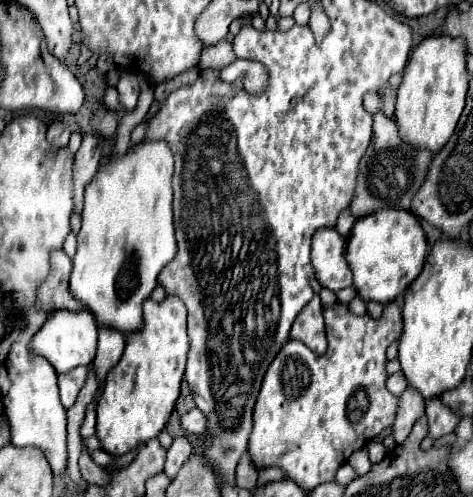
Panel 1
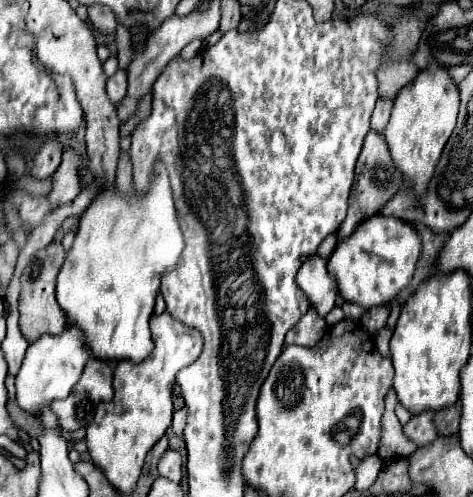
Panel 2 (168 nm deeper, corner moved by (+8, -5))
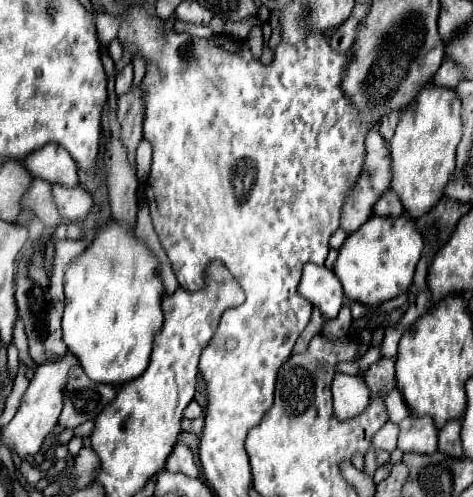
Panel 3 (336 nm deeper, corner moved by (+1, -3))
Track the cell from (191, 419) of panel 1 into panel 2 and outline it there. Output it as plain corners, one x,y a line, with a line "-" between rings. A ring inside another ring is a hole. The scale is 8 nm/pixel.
186,408
174,412
174,416
172,416
172,430
174,430
174,434
182,436
184,428
186,428
186,422
188,422
188,410

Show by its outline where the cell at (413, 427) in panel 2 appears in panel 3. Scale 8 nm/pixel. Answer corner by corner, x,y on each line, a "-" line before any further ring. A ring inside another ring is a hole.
407,416
405,420
401,420
397,448
401,452
437,452
437,428
431,416

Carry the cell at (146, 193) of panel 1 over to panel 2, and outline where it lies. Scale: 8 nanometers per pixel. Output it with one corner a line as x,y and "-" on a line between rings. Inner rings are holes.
156,162
152,172
152,182
144,196
138,194
126,196
116,188
102,188
96,194
96,198
80,218
74,244
66,254
64,266
58,274
56,300
66,312
68,322
84,330
84,338
98,360
118,362
122,358
128,358
132,362
142,362
152,352
152,336
150,336
148,320
154,310
154,300
158,294
160,280
168,270
176,266
176,260
182,254
182,250
184,250
184,238
178,226
178,218
172,202
172,190
162,162

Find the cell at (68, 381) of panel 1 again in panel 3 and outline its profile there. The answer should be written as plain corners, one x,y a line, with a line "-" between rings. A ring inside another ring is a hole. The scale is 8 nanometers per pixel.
79,364
71,366
69,382
65,386
65,406
59,416
63,428
75,428
95,416
117,396
109,384
93,384

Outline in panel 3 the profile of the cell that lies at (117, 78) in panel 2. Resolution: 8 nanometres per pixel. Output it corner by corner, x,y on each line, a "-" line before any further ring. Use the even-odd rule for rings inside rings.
127,64
121,72
117,72
117,76
115,76
115,90
117,90
117,94
121,96
121,94
125,94
129,88
131,88
131,82
133,82
133,66
131,64

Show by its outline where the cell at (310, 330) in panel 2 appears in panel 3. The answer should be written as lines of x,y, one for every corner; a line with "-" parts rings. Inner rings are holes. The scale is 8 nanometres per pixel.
313,308
311,320
309,320
309,324
307,324
307,328
305,328
305,332
303,332
303,336
299,336
299,344
295,344
295,348
293,348
293,354
305,352
305,348
307,348
309,340
311,340
315,334
319,334
319,332
321,332
321,328
323,328
323,322
325,322
325,318
321,316
321,312
319,312
317,308

